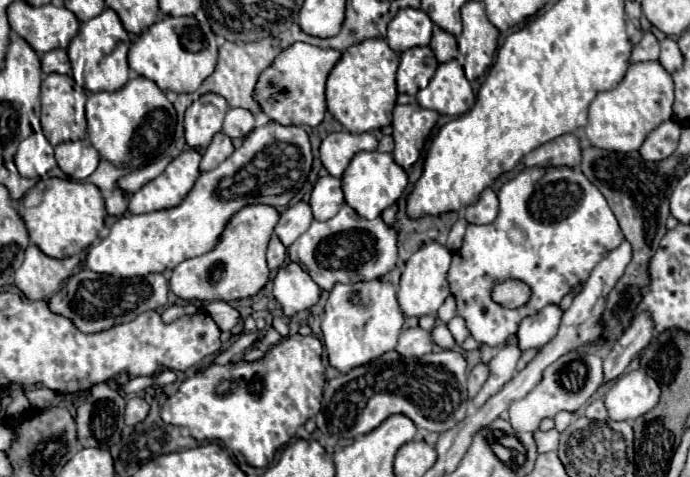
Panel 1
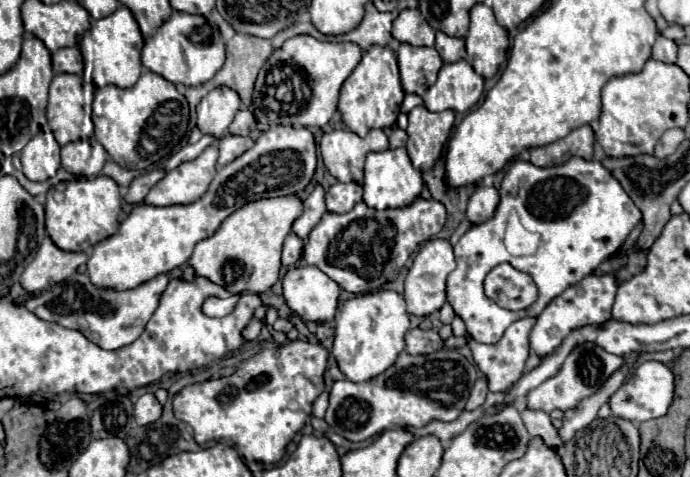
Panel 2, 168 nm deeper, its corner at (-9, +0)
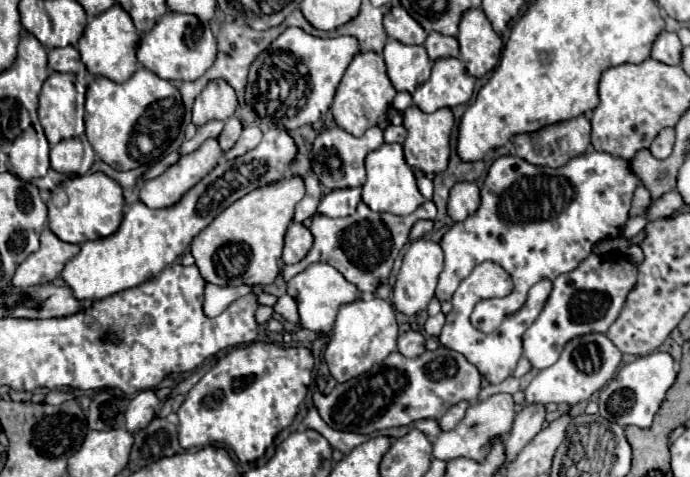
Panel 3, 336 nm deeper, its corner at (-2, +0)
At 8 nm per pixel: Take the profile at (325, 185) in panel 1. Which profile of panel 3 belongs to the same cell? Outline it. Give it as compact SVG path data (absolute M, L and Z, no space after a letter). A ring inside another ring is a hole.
M359 187L357 189L333 189L321 199L317 213L327 215L327 217L347 217L347 215L353 215L359 201L361 201Z

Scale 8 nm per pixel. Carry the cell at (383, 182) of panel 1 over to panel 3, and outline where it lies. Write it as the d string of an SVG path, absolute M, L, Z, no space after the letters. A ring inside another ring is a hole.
M385 143L379 149L371 151L365 157L365 169L367 169L367 181L363 185L363 203L371 211L385 211L385 213L393 213L393 215L409 215L421 203L425 203L425 197L419 193L419 189L415 185L415 175L403 159L403 147L399 143L391 143L391 145Z

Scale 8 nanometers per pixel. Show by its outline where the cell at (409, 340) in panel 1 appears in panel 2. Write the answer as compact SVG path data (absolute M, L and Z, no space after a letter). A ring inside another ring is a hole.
M410 329L406 333L406 351L410 355L428 355L432 351L442 349L442 339L436 331L422 331L422 329Z

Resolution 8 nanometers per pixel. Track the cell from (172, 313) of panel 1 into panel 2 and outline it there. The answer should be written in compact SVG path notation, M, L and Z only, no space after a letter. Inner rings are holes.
M230 295L228 299L218 299L218 297L208 297L204 301L204 307L202 311L208 315L208 317L224 317L224 315L230 315L236 307L236 301L240 299L240 295Z

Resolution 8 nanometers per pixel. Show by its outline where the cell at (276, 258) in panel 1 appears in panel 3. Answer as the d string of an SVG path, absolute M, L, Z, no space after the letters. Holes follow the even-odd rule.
M291 223L285 235L285 249L283 249L283 263L297 263L301 261L313 245L313 237L309 229L301 223Z

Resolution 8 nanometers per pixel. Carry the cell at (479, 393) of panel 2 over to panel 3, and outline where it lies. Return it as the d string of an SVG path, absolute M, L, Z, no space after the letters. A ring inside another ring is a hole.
M461 401L461 403L457 403L457 405L453 405L441 419L439 419L439 425L441 425L441 429L443 431L449 431L449 429L453 429L461 419L463 419L463 415L465 415L465 411L467 411L467 407L469 407L471 403L469 401Z

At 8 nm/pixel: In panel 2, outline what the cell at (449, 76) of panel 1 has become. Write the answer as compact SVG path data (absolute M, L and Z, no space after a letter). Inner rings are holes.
M468 61L444 63L436 83L422 95L428 111L470 111L484 91L484 79Z

